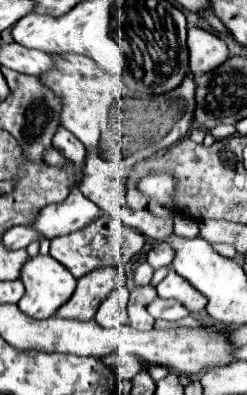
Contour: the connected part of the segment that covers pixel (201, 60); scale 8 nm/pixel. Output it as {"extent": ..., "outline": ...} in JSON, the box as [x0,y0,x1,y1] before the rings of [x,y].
{"extent":[188,28,230,74],"outline":[[[188,28],[188,50],[190,50],[190,70],[194,74],[212,72],[218,64],[224,64],[230,54],[226,42],[202,28]]]}

